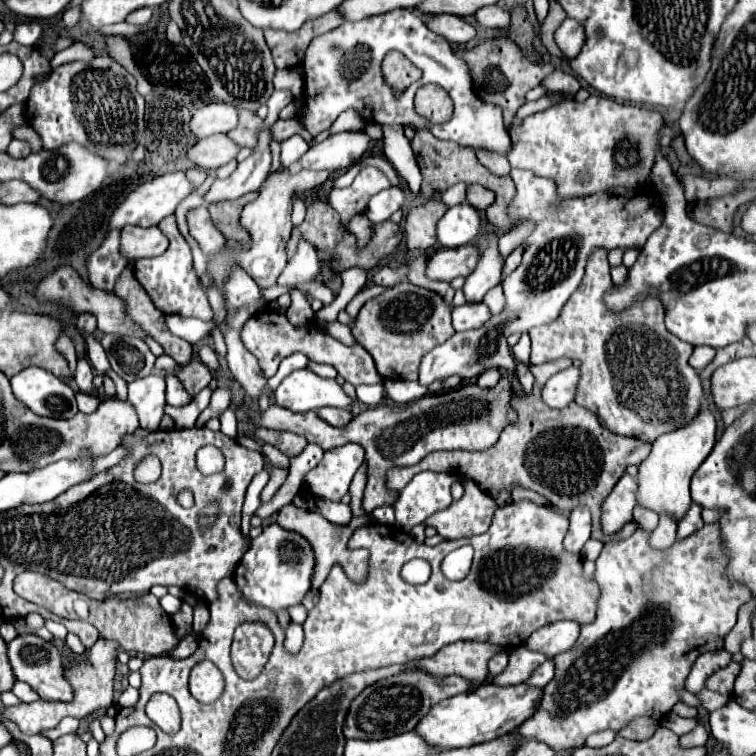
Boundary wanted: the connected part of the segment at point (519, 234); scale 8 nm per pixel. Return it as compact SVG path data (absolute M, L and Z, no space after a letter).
M521 226L519 230L515 230L515 232L509 232L509 234L501 234L499 236L499 252L501 252L501 256L503 258L507 258L523 240L525 240L525 236L527 236L527 232L529 232L531 228L525 228L525 226Z

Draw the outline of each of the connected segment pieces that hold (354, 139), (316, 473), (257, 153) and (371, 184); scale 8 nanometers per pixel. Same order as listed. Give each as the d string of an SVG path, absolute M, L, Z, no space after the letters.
M365 130L339 132L329 136L325 142L309 148L299 164L311 170L347 170L361 160L361 156L369 150L369 144L371 136Z
M347 444L325 452L317 468L309 470L303 478L303 486L315 498L341 502L347 494L353 474L363 462L363 448L359 444Z
M267 130L261 132L259 144L251 152L251 156L247 160L243 160L229 178L215 180L213 186L205 192L205 196L203 196L205 206L209 206L213 202L223 202L223 200L237 200L247 192L259 190L263 180L269 176L269 166L271 166L269 142L271 142L269 132Z
M365 166L349 188L331 190L331 194L327 196L327 204L341 216L341 224L343 228L347 228L353 216L363 214L367 210L371 196L385 188L391 188L389 178L379 168Z

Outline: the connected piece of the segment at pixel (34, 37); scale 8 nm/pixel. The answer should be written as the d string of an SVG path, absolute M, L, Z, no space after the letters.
M29 22L29 24L17 24L15 28L15 40L23 46L33 46L41 40L43 30L37 22Z

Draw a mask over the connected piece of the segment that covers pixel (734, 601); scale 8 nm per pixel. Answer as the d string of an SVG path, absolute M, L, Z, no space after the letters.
M705 524L687 540L677 540L667 550L649 546L651 532L637 528L625 540L611 540L603 546L597 558L595 580L601 586L597 618L581 626L579 640L573 648L557 654L555 678L543 688L539 710L517 728L519 734L545 742L555 752L571 752L585 746L587 736L599 730L621 730L639 716L651 716L661 722L679 702L679 690L685 688L685 678L693 662L703 652L723 648L723 638L735 626L737 610L751 600L751 592L743 584L725 580L725 540L719 524Z

